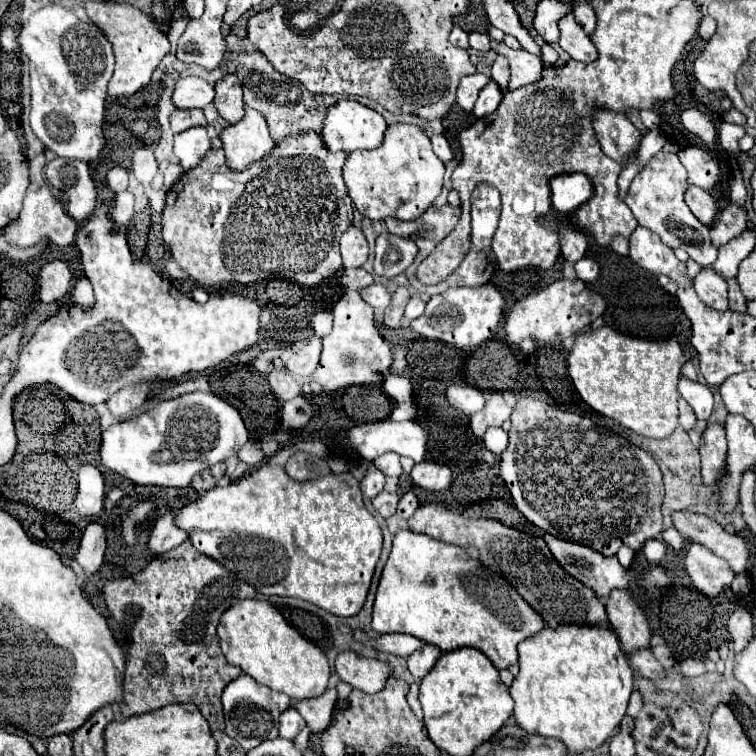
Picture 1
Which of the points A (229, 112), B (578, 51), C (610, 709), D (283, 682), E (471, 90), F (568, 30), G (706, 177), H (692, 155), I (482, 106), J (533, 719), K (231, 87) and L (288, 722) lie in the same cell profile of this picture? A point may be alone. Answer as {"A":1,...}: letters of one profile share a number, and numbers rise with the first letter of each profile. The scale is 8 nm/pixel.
{"A":1,"B":2,"C":3,"D":4,"E":5,"F":2,"G":6,"H":6,"I":7,"J":3,"K":1,"L":8}

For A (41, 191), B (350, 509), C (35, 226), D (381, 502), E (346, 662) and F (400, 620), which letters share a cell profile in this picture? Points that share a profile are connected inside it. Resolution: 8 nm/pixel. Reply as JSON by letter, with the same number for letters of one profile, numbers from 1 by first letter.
{"A":1,"B":2,"C":1,"D":3,"E":4,"F":5}

